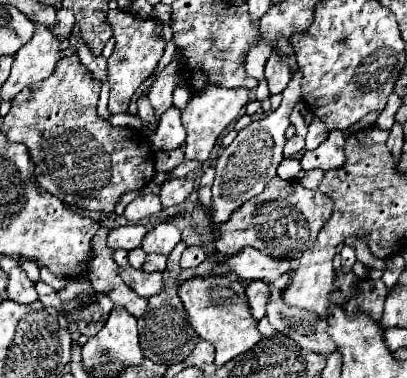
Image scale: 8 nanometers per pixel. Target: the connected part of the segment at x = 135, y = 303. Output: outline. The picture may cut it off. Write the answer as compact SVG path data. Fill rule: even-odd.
M101 227L91 245L95 251L95 259L89 263L89 281L93 289L99 293L109 295L109 299L117 305L123 305L133 317L141 317L147 309L147 299L139 297L133 289L129 289L117 273L117 263L111 259L111 249L105 245L107 227Z

